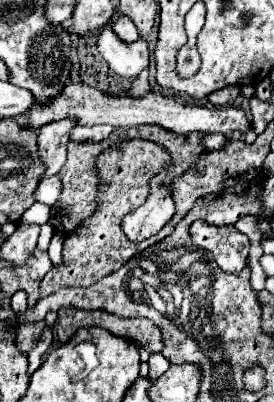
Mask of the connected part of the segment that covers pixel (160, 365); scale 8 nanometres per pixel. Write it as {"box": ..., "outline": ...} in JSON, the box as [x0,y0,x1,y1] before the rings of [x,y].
{"box":[150,353,170,379],"outline":[[[154,353],[152,357],[154,357],[154,365],[150,365],[150,379],[156,379],[156,377],[164,375],[170,365],[168,365],[168,361],[164,359],[162,353]]]}

